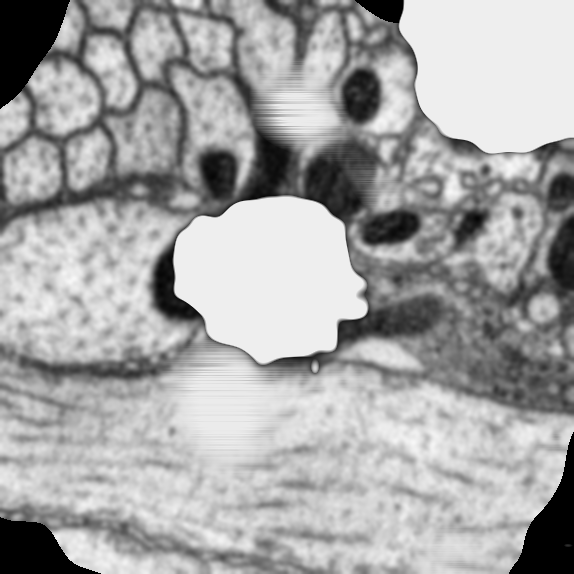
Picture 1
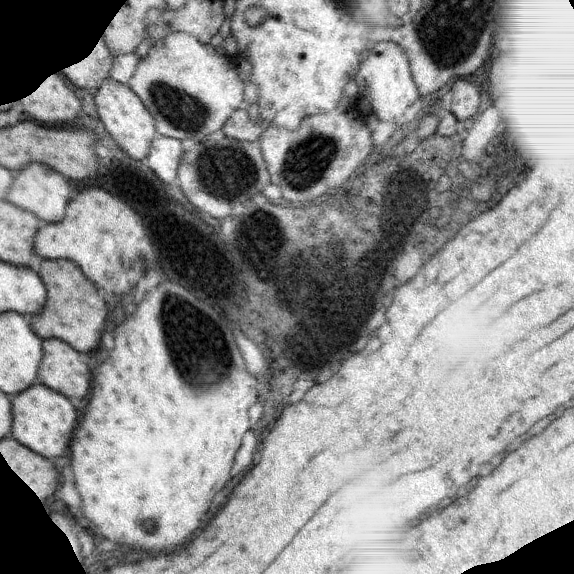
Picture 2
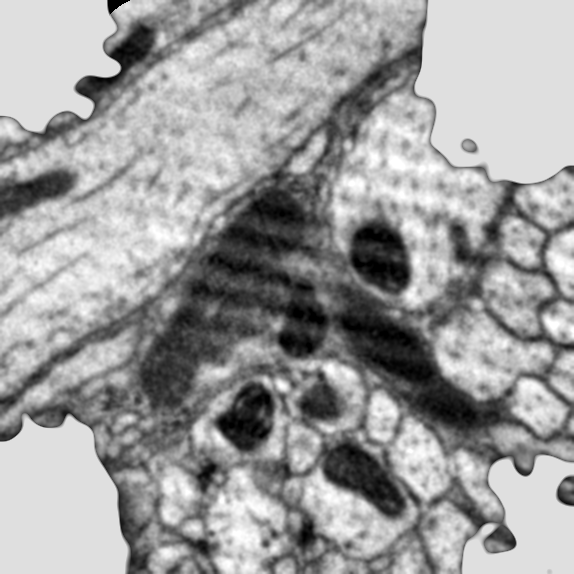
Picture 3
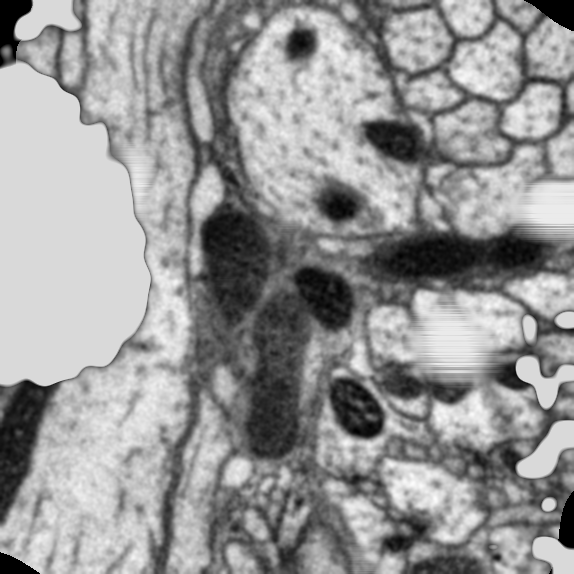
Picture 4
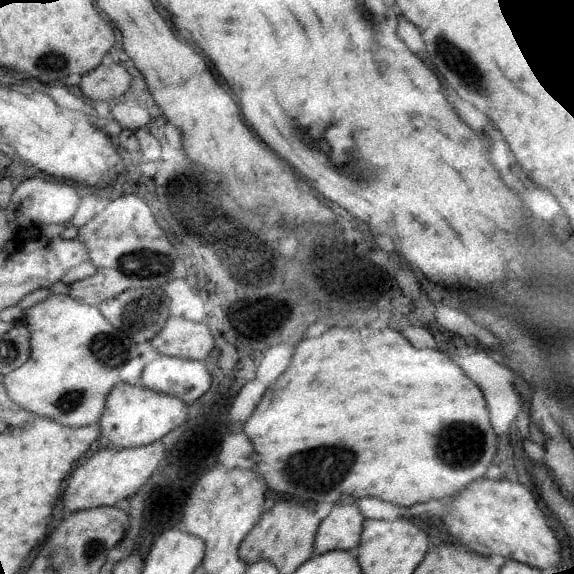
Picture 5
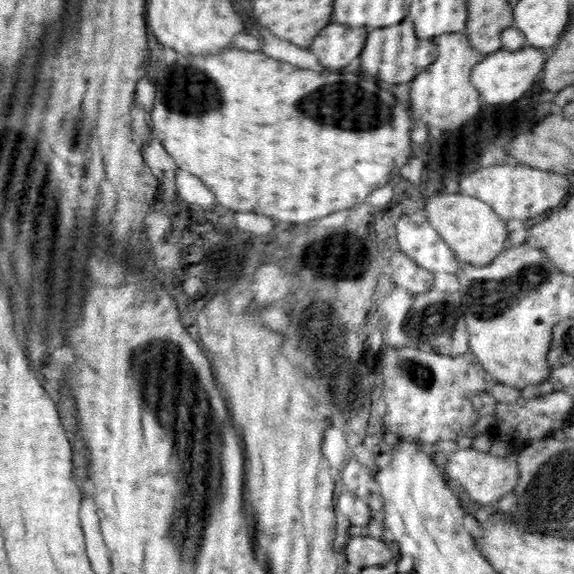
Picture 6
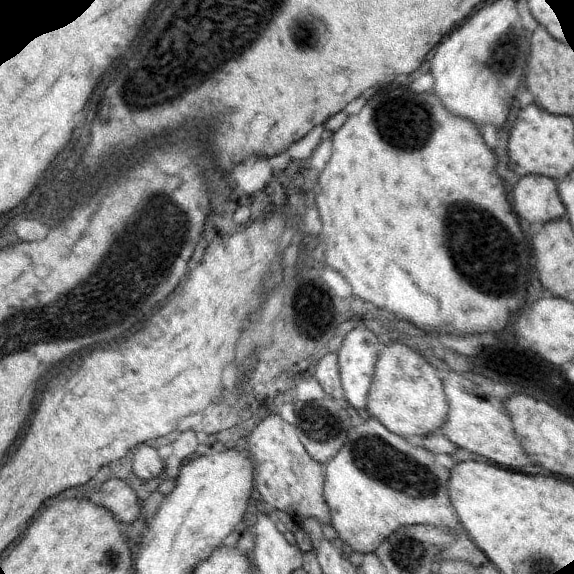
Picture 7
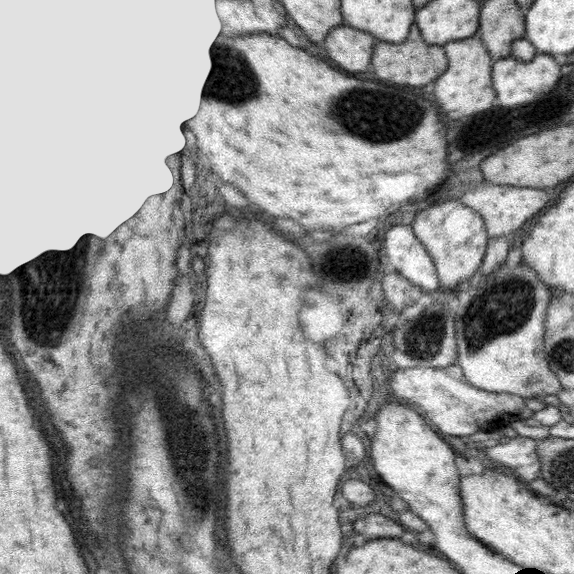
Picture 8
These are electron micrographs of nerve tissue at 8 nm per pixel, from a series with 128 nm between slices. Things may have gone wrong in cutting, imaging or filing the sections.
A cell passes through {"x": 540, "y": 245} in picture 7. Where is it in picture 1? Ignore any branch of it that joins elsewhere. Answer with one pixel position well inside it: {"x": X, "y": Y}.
{"x": 147, "y": 141}

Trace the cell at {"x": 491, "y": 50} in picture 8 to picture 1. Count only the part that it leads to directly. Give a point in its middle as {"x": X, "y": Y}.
{"x": 153, "y": 40}

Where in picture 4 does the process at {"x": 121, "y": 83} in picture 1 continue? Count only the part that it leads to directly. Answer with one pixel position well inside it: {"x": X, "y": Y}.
{"x": 537, "y": 113}

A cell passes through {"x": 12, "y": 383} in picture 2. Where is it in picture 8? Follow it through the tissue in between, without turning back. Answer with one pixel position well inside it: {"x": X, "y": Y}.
{"x": 377, "y": 0}

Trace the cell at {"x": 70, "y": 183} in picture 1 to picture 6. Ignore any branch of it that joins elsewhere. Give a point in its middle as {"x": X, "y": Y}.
{"x": 336, "y": 47}

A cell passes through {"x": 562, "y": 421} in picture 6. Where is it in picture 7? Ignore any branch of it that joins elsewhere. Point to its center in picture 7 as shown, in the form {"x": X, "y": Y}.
{"x": 334, "y": 567}

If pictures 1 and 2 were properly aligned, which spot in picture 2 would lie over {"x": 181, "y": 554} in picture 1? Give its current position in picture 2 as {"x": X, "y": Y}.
{"x": 433, "y": 524}

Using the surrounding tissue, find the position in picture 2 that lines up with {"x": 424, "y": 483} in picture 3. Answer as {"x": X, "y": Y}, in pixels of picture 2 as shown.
{"x": 124, "y": 106}

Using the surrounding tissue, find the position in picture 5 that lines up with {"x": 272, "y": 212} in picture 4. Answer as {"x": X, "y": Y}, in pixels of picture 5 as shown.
{"x": 355, "y": 324}

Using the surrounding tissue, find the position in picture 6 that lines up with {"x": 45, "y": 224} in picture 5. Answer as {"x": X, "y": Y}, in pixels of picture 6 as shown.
{"x": 478, "y": 455}

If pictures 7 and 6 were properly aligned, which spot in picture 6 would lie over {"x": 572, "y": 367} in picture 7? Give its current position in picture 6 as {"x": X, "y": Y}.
{"x": 493, "y": 90}

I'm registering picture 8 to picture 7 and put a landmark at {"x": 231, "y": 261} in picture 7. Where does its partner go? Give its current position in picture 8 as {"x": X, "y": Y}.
{"x": 229, "y": 313}

